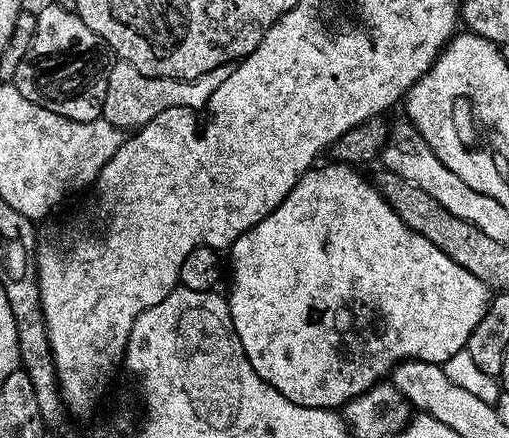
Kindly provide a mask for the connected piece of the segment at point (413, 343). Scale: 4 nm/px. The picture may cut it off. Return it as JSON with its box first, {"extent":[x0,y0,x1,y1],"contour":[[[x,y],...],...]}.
{"extent":[227,161,491,409],"contour":[[[332,161],[326,164],[326,167],[314,166],[270,215],[263,217],[259,225],[255,225],[234,241],[231,248],[233,284],[230,285],[229,291],[227,290],[227,298],[233,328],[237,330],[247,361],[251,361],[255,373],[259,373],[263,382],[272,385],[279,394],[287,397],[287,401],[295,405],[341,409],[356,395],[370,391],[378,381],[384,380],[397,364],[405,360],[443,365],[448,359],[455,357],[455,353],[466,350],[475,325],[479,325],[479,321],[483,321],[483,313],[487,313],[491,288],[479,281],[475,273],[467,273],[463,265],[455,265],[455,261],[451,261],[451,257],[447,257],[443,249],[435,249],[435,245],[431,245],[427,237],[411,230],[393,212],[391,205],[381,196],[376,186],[370,180],[368,183],[360,175],[362,172],[358,168]]]}

